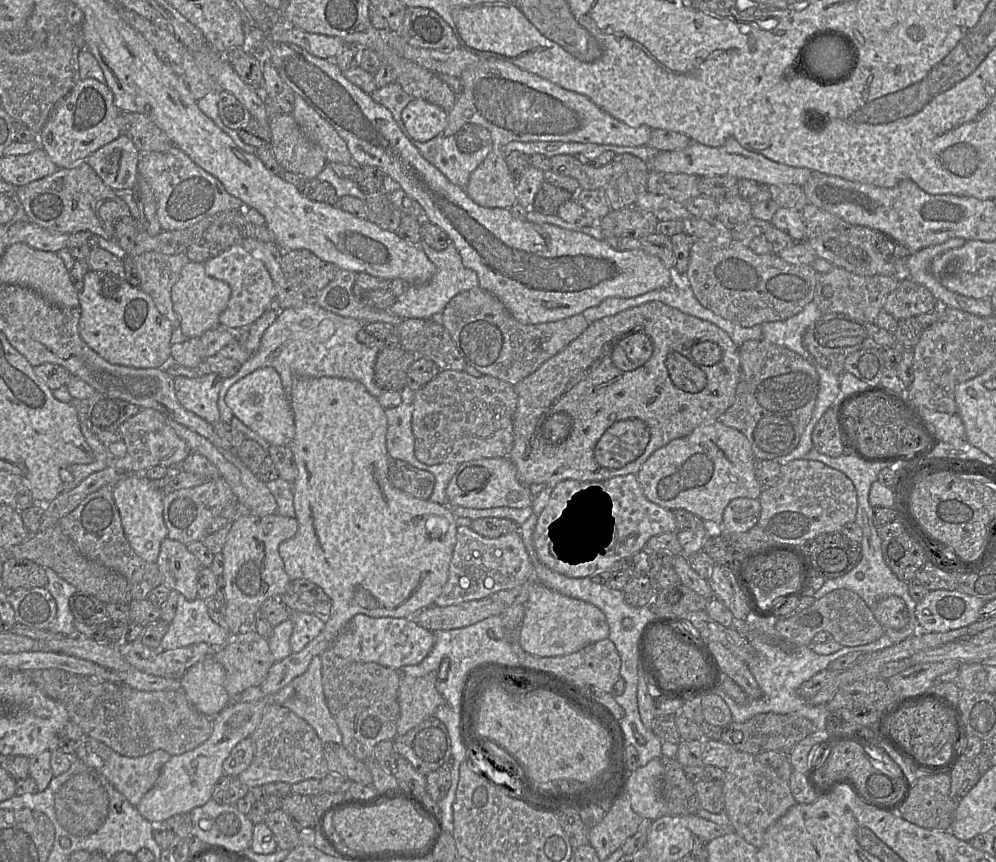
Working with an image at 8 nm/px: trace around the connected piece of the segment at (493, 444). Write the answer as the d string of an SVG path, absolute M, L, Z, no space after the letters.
M441 370L425 386L409 393L412 402L412 431L416 458L426 465L462 464L471 460L508 457L514 443L513 418L518 395L515 387L501 379L481 375L475 377L464 370Z

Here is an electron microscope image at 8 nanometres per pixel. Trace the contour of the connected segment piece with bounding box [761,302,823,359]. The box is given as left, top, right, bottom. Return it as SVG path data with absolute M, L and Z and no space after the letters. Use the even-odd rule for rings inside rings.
M811 302L801 312L787 320L761 324L763 339L786 347L805 359L810 359L810 354L802 344L802 337L805 330L822 315L817 305Z

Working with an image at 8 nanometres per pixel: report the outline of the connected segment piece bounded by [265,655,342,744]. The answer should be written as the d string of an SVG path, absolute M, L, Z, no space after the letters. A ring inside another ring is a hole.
M320 655L314 656L303 674L294 678L289 684L272 695L265 695L269 705L278 704L293 711L304 719L316 731L322 743L342 744L342 734L333 718L324 696L322 683L322 661Z

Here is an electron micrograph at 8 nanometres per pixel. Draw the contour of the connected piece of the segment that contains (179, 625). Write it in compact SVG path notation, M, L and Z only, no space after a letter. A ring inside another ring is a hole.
M179 593L176 614L155 651L160 653L200 642L223 648L228 641L228 629L210 618L205 600L197 597L189 601Z

